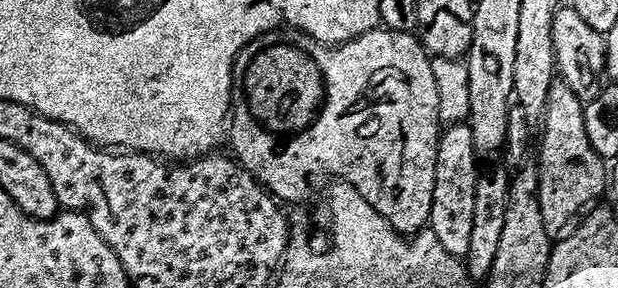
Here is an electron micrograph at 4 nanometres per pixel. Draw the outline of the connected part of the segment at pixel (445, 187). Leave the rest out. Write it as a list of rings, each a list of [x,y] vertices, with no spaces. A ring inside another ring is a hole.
[[[468,124],[453,125],[450,129],[442,128],[437,138],[437,162],[435,163],[435,191],[431,203],[431,215],[428,228],[432,229],[435,239],[442,245],[444,251],[458,259],[465,259],[470,246],[472,219],[475,214],[475,189],[479,168],[477,169],[479,152],[473,145],[472,131]]]

